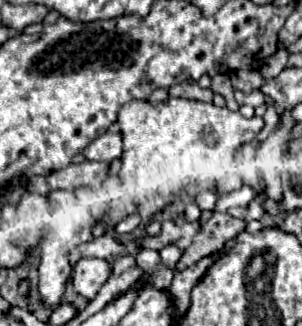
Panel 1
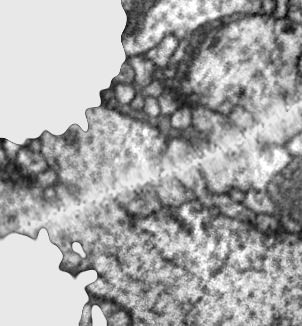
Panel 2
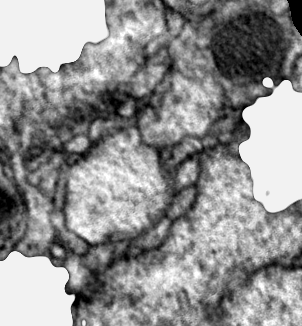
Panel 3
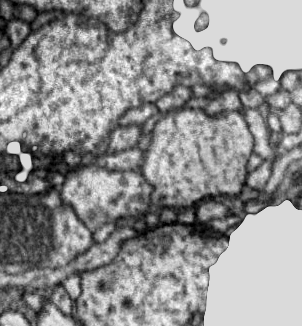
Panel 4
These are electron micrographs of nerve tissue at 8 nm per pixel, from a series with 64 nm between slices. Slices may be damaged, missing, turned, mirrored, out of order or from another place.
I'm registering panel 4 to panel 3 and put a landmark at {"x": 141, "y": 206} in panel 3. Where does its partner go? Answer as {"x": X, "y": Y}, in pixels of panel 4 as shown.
{"x": 177, "y": 127}

